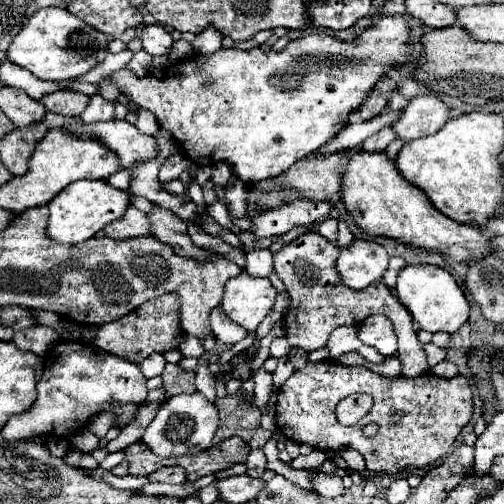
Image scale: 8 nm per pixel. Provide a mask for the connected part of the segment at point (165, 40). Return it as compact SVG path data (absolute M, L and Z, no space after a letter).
M145 24L143 26L143 34L141 34L141 42L143 42L143 50L147 54L161 56L161 54L169 54L173 38L163 26L159 26L159 24Z

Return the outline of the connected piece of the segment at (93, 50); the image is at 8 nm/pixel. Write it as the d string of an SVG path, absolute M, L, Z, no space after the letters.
M63 8L37 10L25 24L25 28L13 38L7 48L7 60L29 70L41 80L73 80L89 72L95 64L107 56L105 34L87 26L83 20Z

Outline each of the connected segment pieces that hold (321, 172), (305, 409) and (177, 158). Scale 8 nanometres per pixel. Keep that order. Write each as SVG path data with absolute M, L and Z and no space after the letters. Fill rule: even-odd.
M343 152L319 158L303 158L295 162L291 170L283 172L281 182L289 182L301 196L331 200L335 194L339 196L339 180L345 162L347 158Z
M291 348L288 358L294 365L295 372L281 386L279 396L277 396L277 416L275 418L277 418L277 428L281 430L281 434L297 444L309 444L323 452L339 452L343 448L353 448L365 458L367 470L375 472L375 474L381 474L381 472L397 474L403 470L433 466L453 446L455 438L459 436L463 426L473 416L473 394L471 394L471 386L465 376L455 376L451 380L445 380L445 378L437 378L433 374L423 374L419 378L403 378L401 376L397 380L387 380L387 378L381 378L379 374L371 372L365 366L343 366L343 364L337 364L335 360L307 364L308 353L301 348ZM355 392L373 396L375 404L373 404L371 412L359 420L359 424L341 426L335 418L335 406L337 406L337 402L341 402L343 398L347 398L349 394L355 394ZM395 410L403 412L403 418L397 424L391 422L391 414ZM367 424L379 426L377 436L363 436L363 428Z
M179 150L177 154L171 154L171 158L167 158L167 162L161 166L161 172L159 172L159 180L165 184L165 182L171 182L173 178L179 178L179 174L183 170L187 170L193 162Z

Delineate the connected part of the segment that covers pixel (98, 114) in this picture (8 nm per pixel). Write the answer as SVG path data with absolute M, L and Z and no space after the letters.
M91 96L89 106L85 108L85 112L81 114L81 120L85 124L91 122L103 122L103 120L111 120L113 118L113 102L105 100L103 96Z

